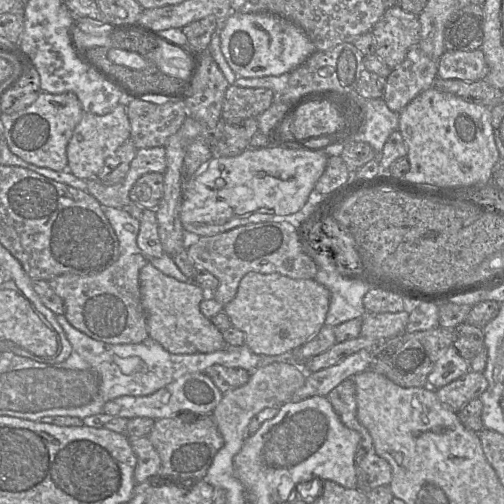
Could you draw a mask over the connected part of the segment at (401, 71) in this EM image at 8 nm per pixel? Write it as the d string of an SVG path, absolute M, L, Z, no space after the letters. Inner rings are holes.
M412 46L404 61L386 78L382 98L387 107L400 113L415 97L432 87L437 70L438 62L430 59L418 46Z

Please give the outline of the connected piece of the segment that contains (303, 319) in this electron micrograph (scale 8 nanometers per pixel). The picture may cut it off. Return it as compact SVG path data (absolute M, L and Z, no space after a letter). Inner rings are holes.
M248 272L239 282L236 296L224 306L232 326L245 335L245 345L255 354L276 356L300 348L316 336L324 326L329 310L331 294L329 290L315 279L292 279L271 273Z

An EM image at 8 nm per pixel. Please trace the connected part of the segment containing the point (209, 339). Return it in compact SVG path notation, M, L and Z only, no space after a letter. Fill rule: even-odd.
M147 263L139 274L140 295L146 312L149 338L172 354L203 354L228 347L222 332L200 311L200 303L208 293L197 283L180 282Z

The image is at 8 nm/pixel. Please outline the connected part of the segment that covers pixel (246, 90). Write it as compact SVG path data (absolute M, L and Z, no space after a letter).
M229 85L223 100L222 119L257 118L274 101L275 93L269 88Z

